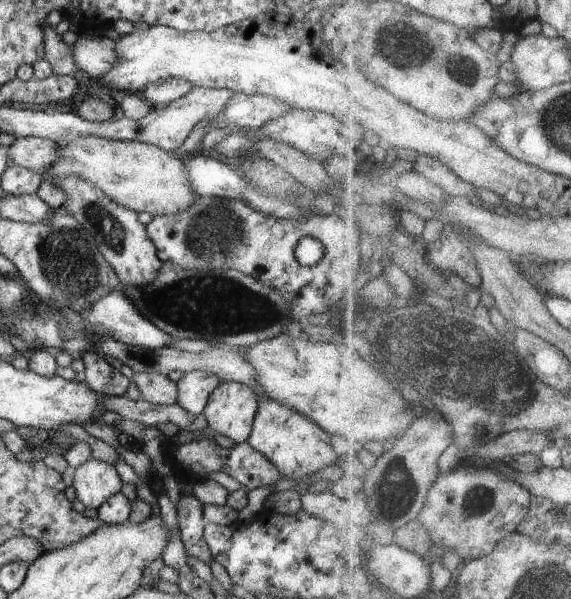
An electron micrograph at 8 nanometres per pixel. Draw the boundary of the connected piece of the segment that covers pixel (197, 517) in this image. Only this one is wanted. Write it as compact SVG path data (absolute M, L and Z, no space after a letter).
M181 494L176 506L179 535L181 535L181 541L183 541L185 553L209 565L213 561L213 557L209 546L203 539L203 531L208 523L203 517L201 507L203 507L203 504L194 494Z

